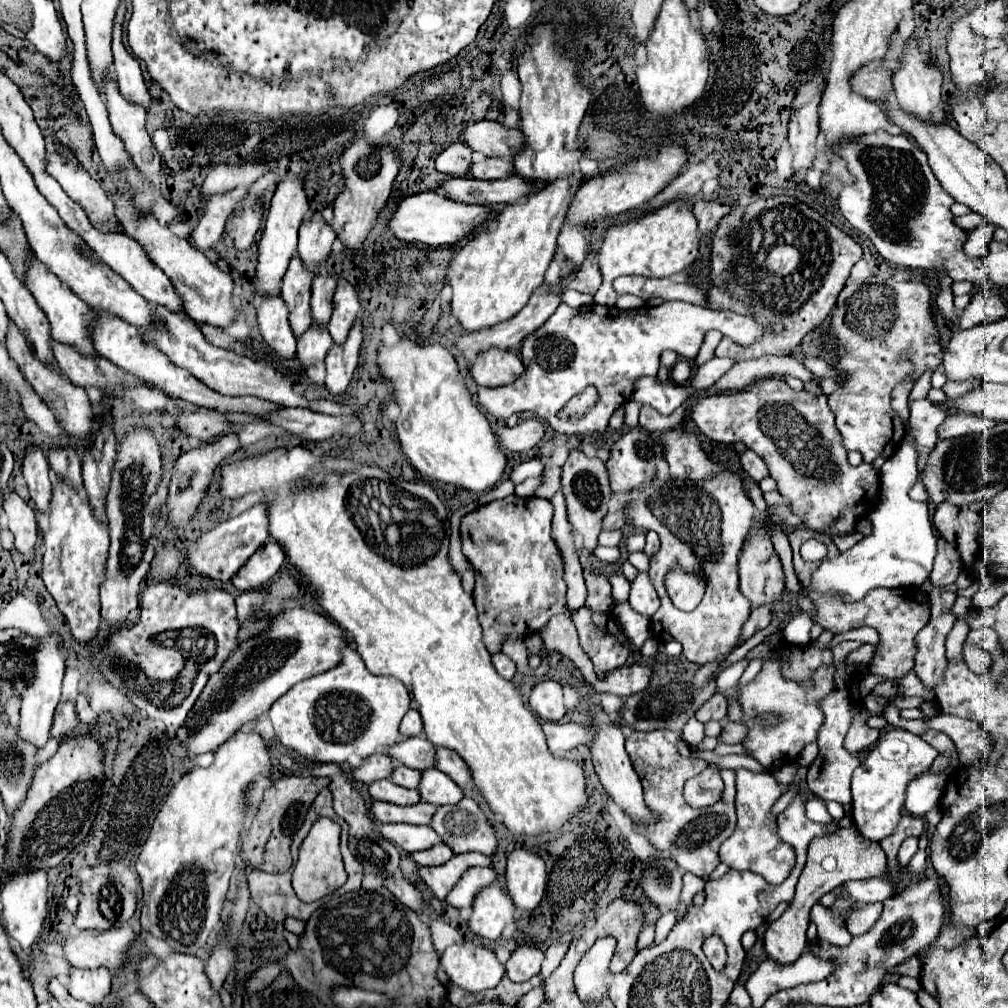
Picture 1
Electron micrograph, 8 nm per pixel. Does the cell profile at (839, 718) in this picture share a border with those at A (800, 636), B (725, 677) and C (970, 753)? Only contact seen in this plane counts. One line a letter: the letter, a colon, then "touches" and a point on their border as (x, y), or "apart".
A: apart
B: apart
C: apart

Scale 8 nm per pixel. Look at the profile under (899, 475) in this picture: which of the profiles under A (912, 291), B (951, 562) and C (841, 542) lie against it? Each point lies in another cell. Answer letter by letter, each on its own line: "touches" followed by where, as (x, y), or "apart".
A: touches (895, 450)
B: touches (934, 557)
C: touches (852, 545)

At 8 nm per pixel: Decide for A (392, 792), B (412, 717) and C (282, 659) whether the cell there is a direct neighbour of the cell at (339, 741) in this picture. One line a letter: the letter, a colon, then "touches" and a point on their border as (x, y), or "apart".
A: apart
B: touches (401, 721)
C: touches (311, 677)

